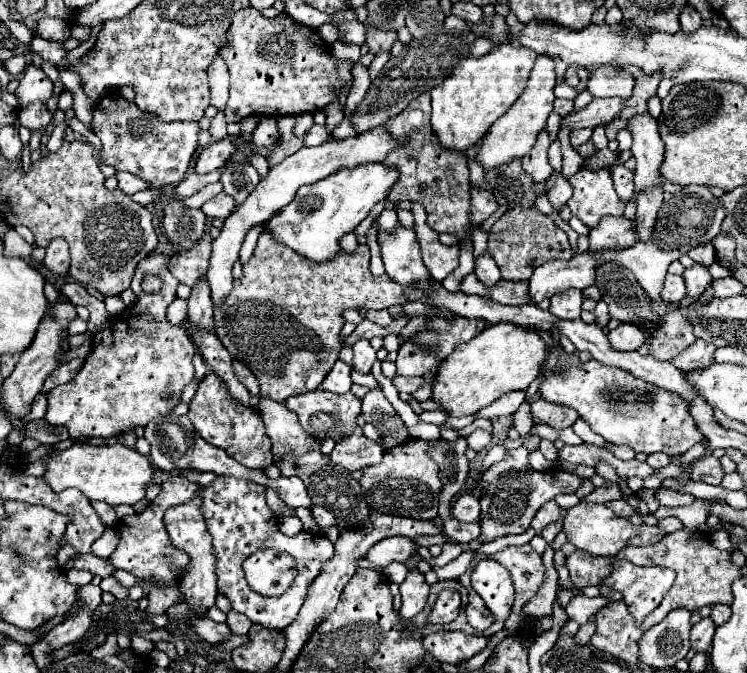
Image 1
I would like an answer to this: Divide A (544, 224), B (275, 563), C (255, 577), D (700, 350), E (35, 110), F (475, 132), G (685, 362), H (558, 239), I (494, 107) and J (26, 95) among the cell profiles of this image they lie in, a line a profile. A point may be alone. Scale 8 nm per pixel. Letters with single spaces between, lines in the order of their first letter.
A H
B C
D G
E
F I
J

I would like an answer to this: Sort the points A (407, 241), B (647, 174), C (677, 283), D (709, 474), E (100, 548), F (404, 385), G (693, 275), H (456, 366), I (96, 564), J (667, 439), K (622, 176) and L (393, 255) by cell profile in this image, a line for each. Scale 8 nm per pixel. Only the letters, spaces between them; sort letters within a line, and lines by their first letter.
A L
B
C
D
E
F
G
H
I
J
K

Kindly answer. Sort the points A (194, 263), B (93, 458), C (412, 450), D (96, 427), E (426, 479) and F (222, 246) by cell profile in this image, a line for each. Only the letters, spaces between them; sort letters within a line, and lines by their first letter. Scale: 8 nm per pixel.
A
B
C E
D
F

